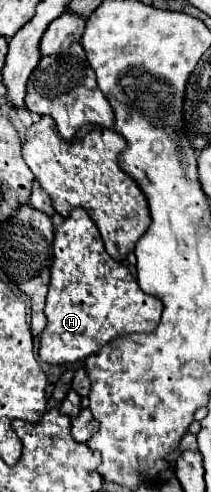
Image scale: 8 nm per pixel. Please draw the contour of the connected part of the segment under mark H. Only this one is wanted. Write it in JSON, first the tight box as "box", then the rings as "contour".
{"box":[39,209,161,365],"contour":[[[75,209],[57,229],[53,241],[53,265],[51,265],[51,283],[49,295],[45,303],[47,327],[41,333],[39,357],[45,363],[63,365],[83,361],[93,353],[99,353],[105,345],[109,345],[117,337],[125,337],[129,333],[153,333],[161,319],[161,301],[141,291],[135,277],[129,273],[125,265],[107,255],[107,249],[101,241],[99,229],[85,209]]]}

